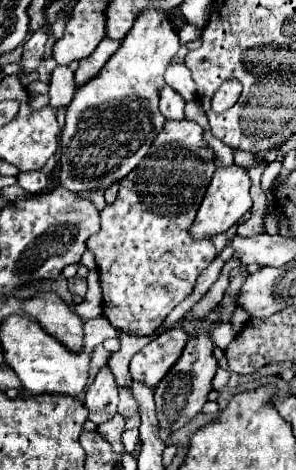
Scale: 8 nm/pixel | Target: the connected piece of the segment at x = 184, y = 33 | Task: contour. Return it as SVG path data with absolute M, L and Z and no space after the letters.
M185 25L185 27L179 31L179 37L181 37L181 43L187 45L189 41L199 39L199 37L201 37L201 31L199 31L197 27L193 27L193 25Z

